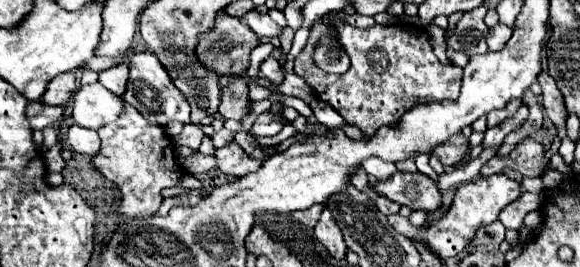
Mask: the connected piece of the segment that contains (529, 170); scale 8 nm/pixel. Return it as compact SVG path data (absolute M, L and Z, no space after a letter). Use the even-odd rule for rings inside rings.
M524 139L508 157L496 155L486 165L482 165L480 175L488 177L492 173L500 173L504 167L512 167L526 177L542 177L548 167L544 159L544 147L534 139Z

